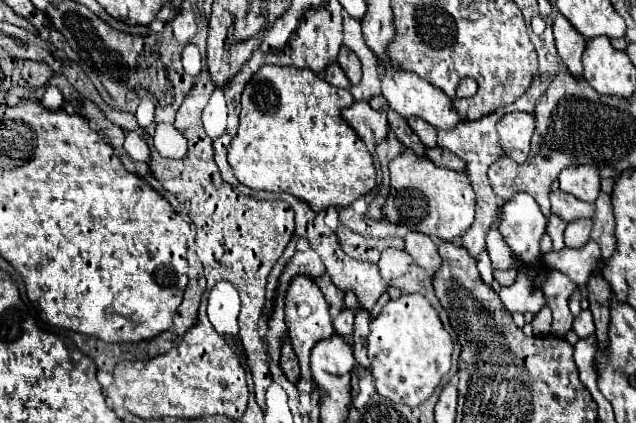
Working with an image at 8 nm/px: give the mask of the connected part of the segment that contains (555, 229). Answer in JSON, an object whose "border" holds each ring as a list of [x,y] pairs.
{"border":[[[551,215],[549,225],[547,225],[547,233],[551,235],[553,247],[557,247],[557,249],[565,247],[565,243],[563,243],[563,231],[565,231],[565,227],[567,227],[567,223],[563,219],[559,219],[557,215]]]}

